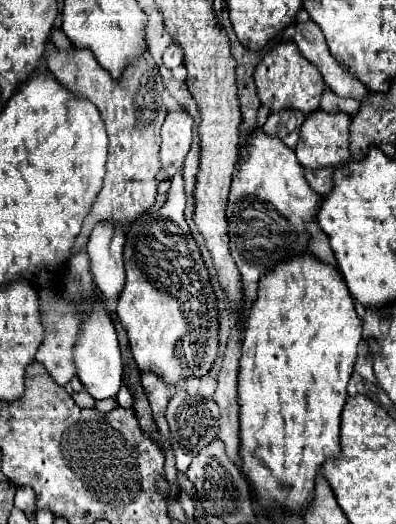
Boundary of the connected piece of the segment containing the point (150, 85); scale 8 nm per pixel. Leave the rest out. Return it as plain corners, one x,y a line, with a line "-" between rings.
71,46
71,50
53,50
53,54
47,56
47,66
63,86
67,86
79,96
89,98
101,112
101,118
107,126
109,156
103,186
91,208
91,222
109,220
117,226
127,226
147,208
151,208
157,196
159,182
155,176
161,170
159,130
167,114
161,102
161,94
165,90
163,80
145,54
137,62
127,64
121,78
117,80
111,78
111,74
99,66
89,48
81,50
77,46

